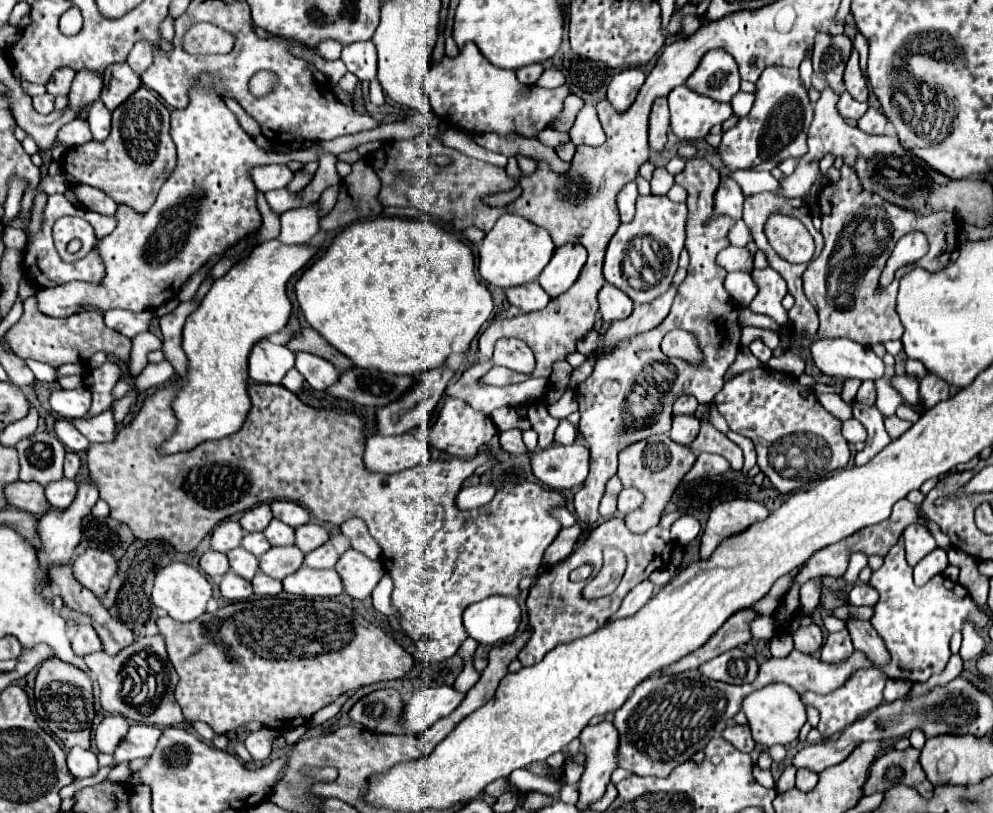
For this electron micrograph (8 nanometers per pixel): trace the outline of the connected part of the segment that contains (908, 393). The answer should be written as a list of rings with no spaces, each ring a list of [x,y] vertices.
[[[892,375],[890,379],[892,387],[902,395],[902,399],[914,407],[922,407],[922,399],[920,399],[920,381],[912,375]]]

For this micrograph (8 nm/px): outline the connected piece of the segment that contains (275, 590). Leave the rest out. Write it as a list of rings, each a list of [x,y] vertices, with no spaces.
[[[258,571],[254,575],[252,585],[254,585],[254,595],[256,597],[276,597],[276,595],[282,593],[282,583],[276,581],[276,579],[270,579],[262,571]]]

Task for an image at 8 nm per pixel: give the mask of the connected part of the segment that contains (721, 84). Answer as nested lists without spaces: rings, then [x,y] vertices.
[[[712,49],[702,57],[696,71],[686,79],[686,87],[700,95],[728,103],[740,89],[738,65],[734,59],[730,59],[730,55],[726,55],[726,51]]]

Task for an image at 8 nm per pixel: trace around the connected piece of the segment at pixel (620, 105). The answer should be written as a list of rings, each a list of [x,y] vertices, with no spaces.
[[[638,67],[622,69],[620,73],[616,73],[612,77],[612,81],[608,85],[608,101],[614,105],[616,111],[622,113],[634,103],[644,79],[646,79],[646,75]]]

